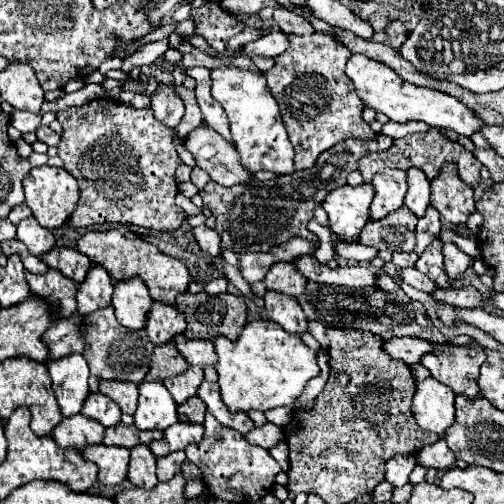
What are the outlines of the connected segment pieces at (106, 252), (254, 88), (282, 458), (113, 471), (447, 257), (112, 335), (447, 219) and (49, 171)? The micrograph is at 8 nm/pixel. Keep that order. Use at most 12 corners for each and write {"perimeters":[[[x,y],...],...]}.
{"perimeters":[[[126,225],[88,231],[76,249],[116,281],[140,277],[174,303],[192,281],[180,259]],[[216,67],[240,163],[294,173],[276,99],[262,71]],[[286,441],[274,445],[268,453],[278,461],[282,471],[288,471]],[[90,445],[84,459],[98,465],[104,485],[118,485],[128,473],[128,449]],[[444,243],[442,255],[448,277],[458,279],[476,259],[456,243]],[[112,305],[84,317],[90,391],[140,383],[154,345]],[[440,169],[430,203],[442,229],[458,229],[474,213],[474,189],[456,177]],[[50,165],[24,177],[26,205],[60,227],[80,197],[78,181]]]}

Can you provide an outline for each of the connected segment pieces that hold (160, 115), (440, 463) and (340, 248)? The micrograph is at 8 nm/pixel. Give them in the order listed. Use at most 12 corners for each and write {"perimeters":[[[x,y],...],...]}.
{"perimeters":[[[172,83],[162,85],[150,103],[156,119],[174,129],[184,103]],[[444,437],[418,451],[418,463],[444,471],[456,457]],[[336,243],[336,253],[344,259],[370,263],[378,249],[362,243]]]}

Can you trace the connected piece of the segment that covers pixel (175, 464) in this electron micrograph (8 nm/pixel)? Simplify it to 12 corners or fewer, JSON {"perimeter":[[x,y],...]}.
{"perimeter":[[184,451],[158,457],[158,479],[168,481],[180,473]]}

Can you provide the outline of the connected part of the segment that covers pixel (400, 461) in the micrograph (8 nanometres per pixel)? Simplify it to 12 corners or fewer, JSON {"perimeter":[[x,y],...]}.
{"perimeter":[[416,455],[392,457],[386,479],[400,487],[416,467]]}

